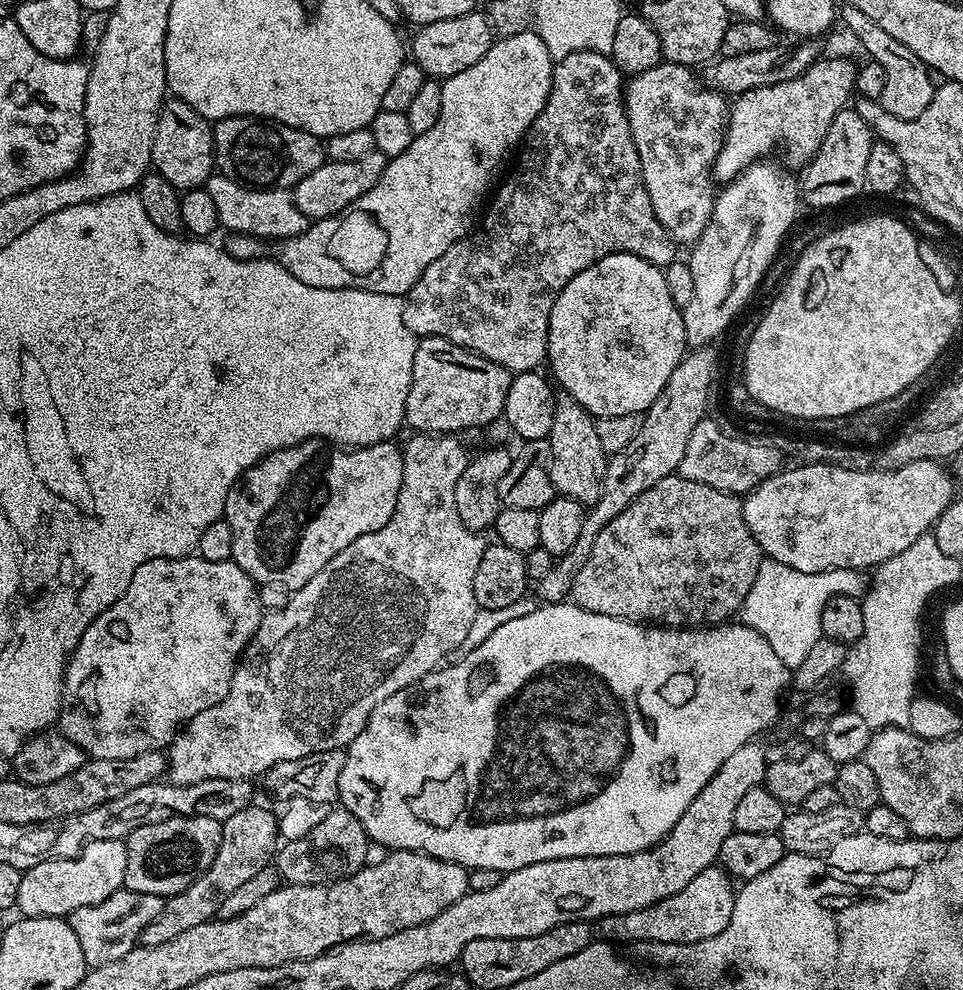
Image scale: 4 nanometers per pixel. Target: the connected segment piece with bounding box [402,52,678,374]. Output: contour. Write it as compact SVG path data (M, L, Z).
M572 53L561 60L555 61L552 70L552 89L548 95L548 100L544 103L544 108L538 114L536 121L528 127L527 137L522 144L524 153L520 156L520 172L514 173L497 190L496 197L494 197L494 192L491 197L491 200L493 199L492 205L490 205L491 200L487 205L487 208L489 207L488 213L486 213L487 208L483 213L483 216L485 216L484 221L480 224L480 229L478 229L478 224L475 230L469 231L467 236L463 236L458 242L454 242L454 246L450 246L450 250L446 250L446 254L442 254L442 258L434 258L434 262L430 262L430 266L426 266L426 270L422 270L422 278L418 278L418 282L414 282L412 289L404 296L402 318L408 329L417 338L426 336L446 338L450 342L462 346L467 352L476 352L490 362L498 362L498 366L502 366L506 371L513 374L535 372L541 367L540 363L543 365L548 359L550 310L554 306L558 294L562 294L566 282L570 282L570 278L574 278L574 274L586 270L586 266L590 266L610 254L618 254L619 252L634 254L661 270L672 260L677 259L678 245L668 235L668 232L662 226L662 222L658 222L658 218L654 214L654 206L650 202L650 194L644 185L644 174L638 158L638 150L634 146L628 114L624 109L625 87L622 73L616 69L616 65L612 63L611 59L602 53Z

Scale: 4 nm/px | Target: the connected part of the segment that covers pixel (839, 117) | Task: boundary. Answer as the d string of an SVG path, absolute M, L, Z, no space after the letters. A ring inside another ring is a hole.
M846 106L838 114L834 114L834 122L830 122L830 130L826 130L826 138L822 138L822 146L813 154L803 169L804 180L799 181L798 188L802 200L812 208L836 208L847 200L855 198L859 192L865 191L866 161L870 158L870 150L874 143L872 127L858 114L855 107Z

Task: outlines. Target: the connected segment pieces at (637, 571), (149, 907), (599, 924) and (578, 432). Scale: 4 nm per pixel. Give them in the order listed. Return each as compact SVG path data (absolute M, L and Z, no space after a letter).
M673 474L634 498L601 530L586 566L574 579L570 600L594 614L635 620L649 626L715 626L731 621L743 608L746 594L750 594L750 586L758 578L761 559L758 542L754 542L750 526L746 526L741 497Z
M122 887L110 898L94 902L94 906L78 906L66 917L70 930L78 937L78 946L82 946L82 958L89 968L106 966L106 962L118 962L122 954L130 954L132 948L140 944L140 935L150 922L158 918L164 909L165 897L158 894L138 894L134 890Z
M713 866L702 870L702 874L694 877L687 886L682 886L678 894L670 894L670 898L662 898L654 902L654 906L630 910L626 914L603 916L601 920L595 921L594 932L601 941L617 946L702 942L726 930L730 914L734 914L735 901L733 877L723 868Z
M563 390L556 392L554 426L547 442L552 447L552 460L548 464L550 482L554 482L557 493L585 506L598 502L608 456L602 450L602 442L598 442L596 420L570 393Z

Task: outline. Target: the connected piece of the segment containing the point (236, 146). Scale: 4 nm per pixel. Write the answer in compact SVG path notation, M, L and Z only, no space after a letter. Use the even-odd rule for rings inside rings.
M227 116L212 124L212 137L216 147L216 168L219 175L250 188L293 189L306 174L314 174L326 162L326 144L319 136L294 126L279 124L277 120L262 120L259 116Z

